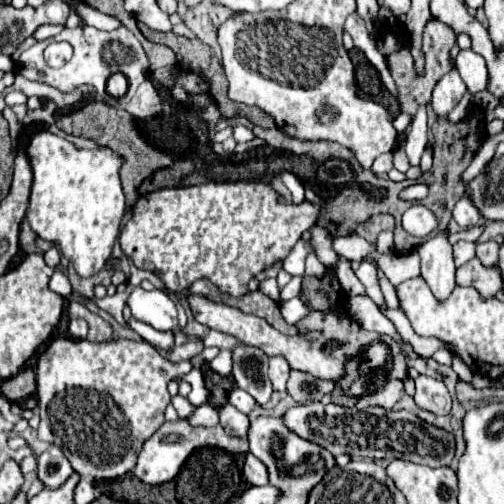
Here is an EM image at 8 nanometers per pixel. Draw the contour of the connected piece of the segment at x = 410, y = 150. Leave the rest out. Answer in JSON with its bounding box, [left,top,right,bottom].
[404,108,428,166]

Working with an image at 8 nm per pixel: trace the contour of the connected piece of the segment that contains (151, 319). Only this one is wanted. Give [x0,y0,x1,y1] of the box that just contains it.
[126,286,180,336]

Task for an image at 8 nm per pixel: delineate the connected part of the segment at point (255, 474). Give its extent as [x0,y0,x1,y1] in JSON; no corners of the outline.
[244,452,268,486]

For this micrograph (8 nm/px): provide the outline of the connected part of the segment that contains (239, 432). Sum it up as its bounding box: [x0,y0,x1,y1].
[218,404,248,438]

